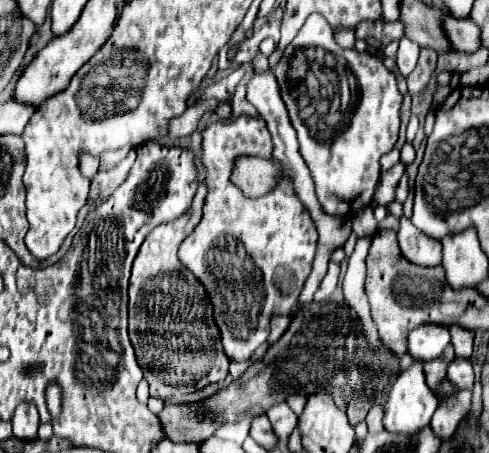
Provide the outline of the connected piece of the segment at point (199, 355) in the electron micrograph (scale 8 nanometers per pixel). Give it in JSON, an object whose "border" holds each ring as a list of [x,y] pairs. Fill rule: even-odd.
{"border":[[[201,185],[189,211],[171,223],[157,225],[157,229],[153,229],[143,241],[133,261],[129,285],[129,337],[139,367],[149,381],[151,397],[167,399],[177,393],[195,393],[211,383],[223,383],[229,375],[229,359],[219,343],[221,337],[213,321],[209,295],[193,273],[181,267],[177,259],[179,243],[201,219],[203,199],[205,187]]]}

